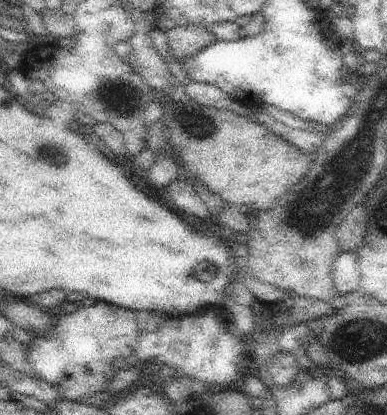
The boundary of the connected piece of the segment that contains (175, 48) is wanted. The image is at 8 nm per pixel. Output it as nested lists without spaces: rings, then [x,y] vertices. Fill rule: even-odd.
[[[205,24],[176,25],[166,31],[166,35],[168,47],[177,57],[175,61],[179,63],[219,40]]]

